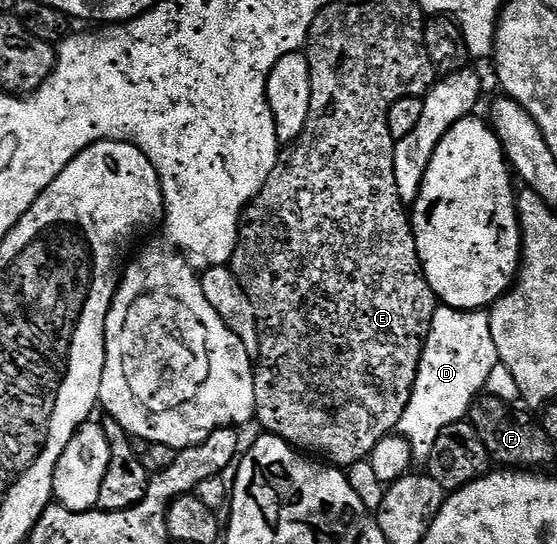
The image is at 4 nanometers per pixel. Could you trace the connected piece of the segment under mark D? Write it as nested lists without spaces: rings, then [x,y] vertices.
[[[437,305],[420,357],[420,371],[412,389],[412,399],[406,404],[406,412],[402,412],[398,427],[399,436],[408,442],[417,463],[427,463],[434,440],[438,440],[442,428],[450,428],[450,424],[463,422],[469,417],[472,403],[485,389],[487,378],[499,361],[485,311],[455,310]]]

